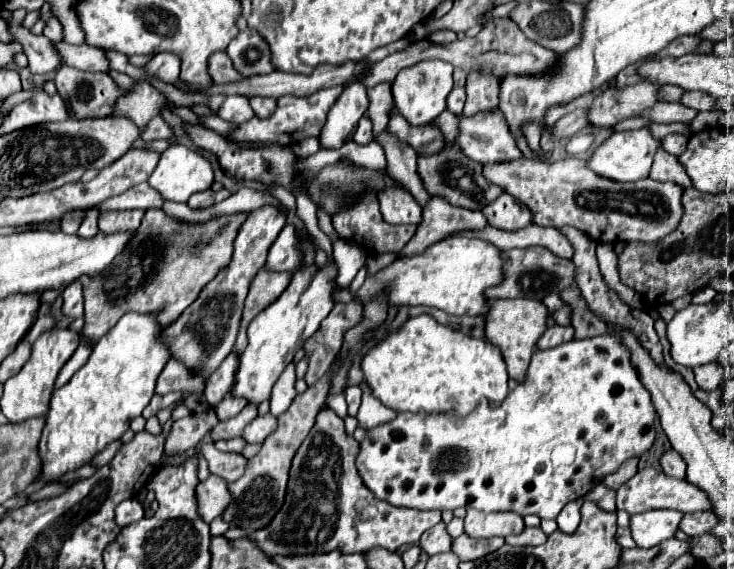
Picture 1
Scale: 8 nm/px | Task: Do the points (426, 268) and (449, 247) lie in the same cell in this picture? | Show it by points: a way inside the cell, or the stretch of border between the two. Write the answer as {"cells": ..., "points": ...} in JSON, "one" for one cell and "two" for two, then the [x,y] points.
{"cells":"one","points":[[440,261]]}

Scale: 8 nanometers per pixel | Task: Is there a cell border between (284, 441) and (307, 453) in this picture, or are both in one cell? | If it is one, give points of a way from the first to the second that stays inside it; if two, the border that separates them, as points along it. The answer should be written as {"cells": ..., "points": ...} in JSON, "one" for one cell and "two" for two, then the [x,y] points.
{"cells":"two","points":[[269,523],[284,503],[293,457],[301,443],[307,438],[309,431],[313,428],[317,414],[322,407]]}

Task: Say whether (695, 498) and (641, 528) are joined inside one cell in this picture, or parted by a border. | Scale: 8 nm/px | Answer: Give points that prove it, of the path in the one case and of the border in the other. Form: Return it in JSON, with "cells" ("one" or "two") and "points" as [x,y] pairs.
{"cells":"two","points":[[631,516],[644,513],[645,511],[657,509],[677,510],[681,511],[681,513],[684,514]]}

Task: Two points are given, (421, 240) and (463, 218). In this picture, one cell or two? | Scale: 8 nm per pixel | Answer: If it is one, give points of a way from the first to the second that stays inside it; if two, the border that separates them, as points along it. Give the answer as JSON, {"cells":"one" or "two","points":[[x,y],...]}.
{"cells":"one","points":[[431,237]]}

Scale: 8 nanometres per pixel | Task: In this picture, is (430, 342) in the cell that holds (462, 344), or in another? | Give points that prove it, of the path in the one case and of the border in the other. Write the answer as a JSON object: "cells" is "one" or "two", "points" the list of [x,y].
{"cells":"one","points":[[446,344]]}

